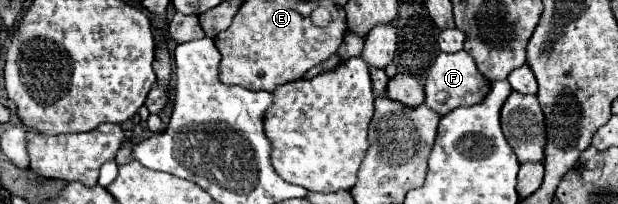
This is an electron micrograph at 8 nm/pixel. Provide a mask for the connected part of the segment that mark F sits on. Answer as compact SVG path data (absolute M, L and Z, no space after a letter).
M458 51L458 53L440 53L434 61L434 65L428 71L426 77L426 105L436 111L438 115L446 115L456 107L464 107L464 105L476 105L480 103L486 93L490 91L490 81L486 81L486 77L478 71L474 59L466 53L466 51Z

